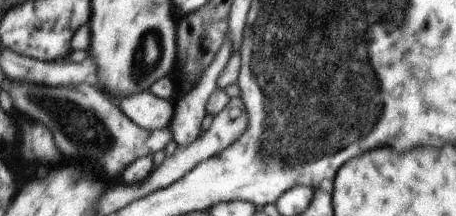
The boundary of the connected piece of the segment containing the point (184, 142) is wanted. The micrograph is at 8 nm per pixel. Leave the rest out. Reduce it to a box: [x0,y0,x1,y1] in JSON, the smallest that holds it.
[169,36,230,147]

